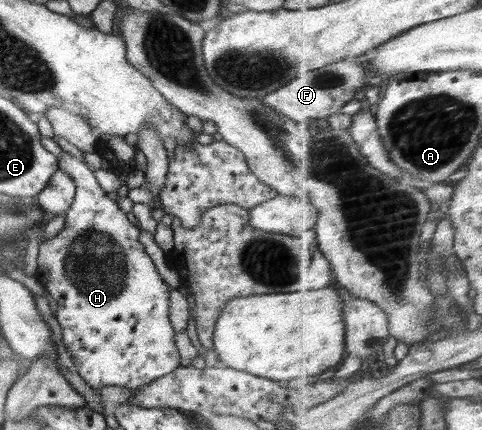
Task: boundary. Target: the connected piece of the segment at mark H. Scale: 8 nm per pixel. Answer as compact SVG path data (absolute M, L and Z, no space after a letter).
M52 107L45 117L53 126L55 138L70 149L58 156L58 168L67 172L75 184L75 197L65 214L64 229L39 246L36 280L56 301L56 319L62 327L62 339L74 366L88 386L99 390L104 386L140 389L181 367L170 323L170 286L160 277L144 245L138 241L141 229L131 215L120 209L99 185L92 170L79 154L98 152L101 139L84 117L62 107Z

